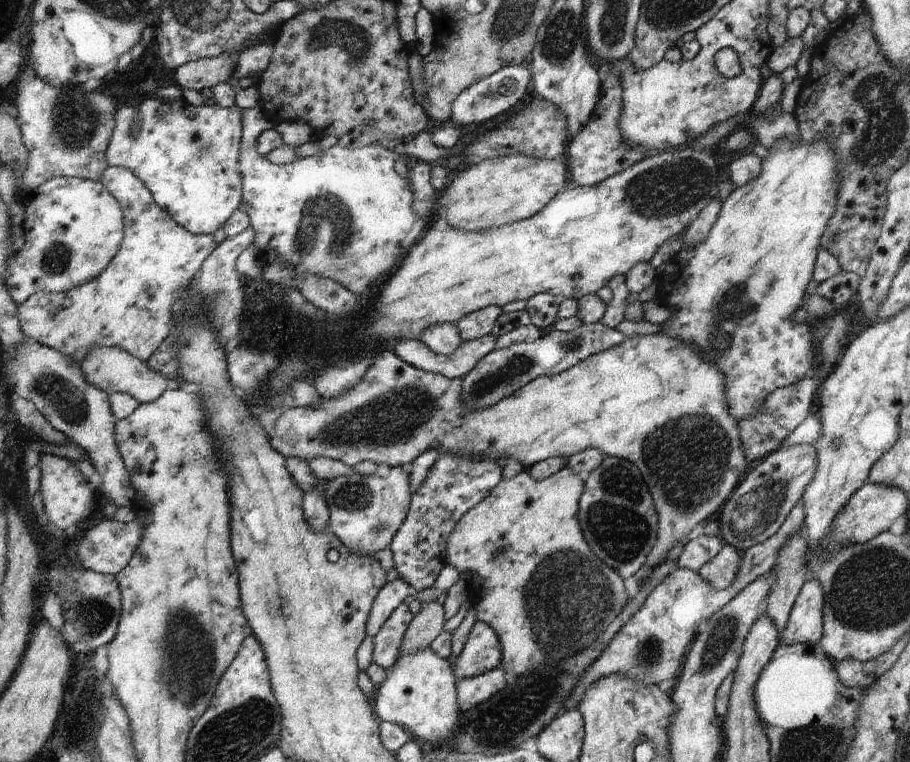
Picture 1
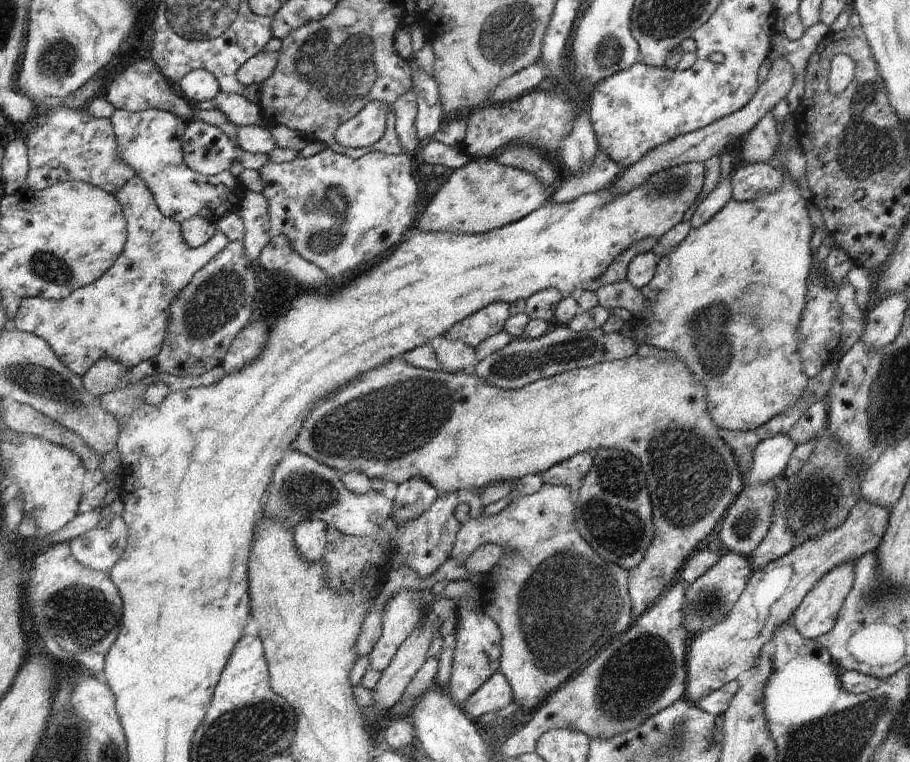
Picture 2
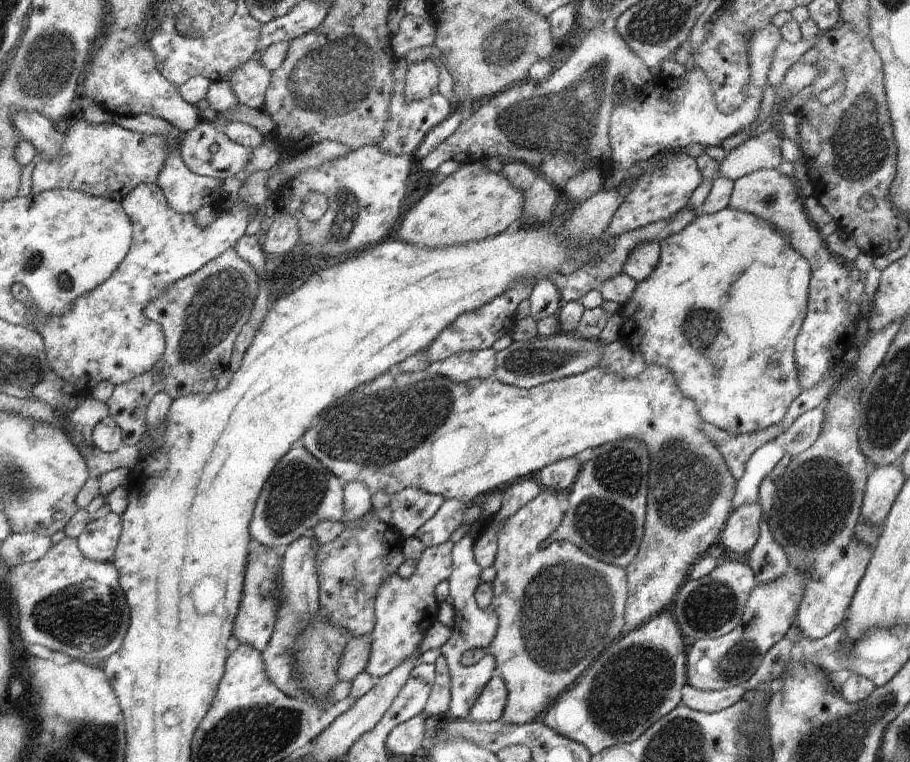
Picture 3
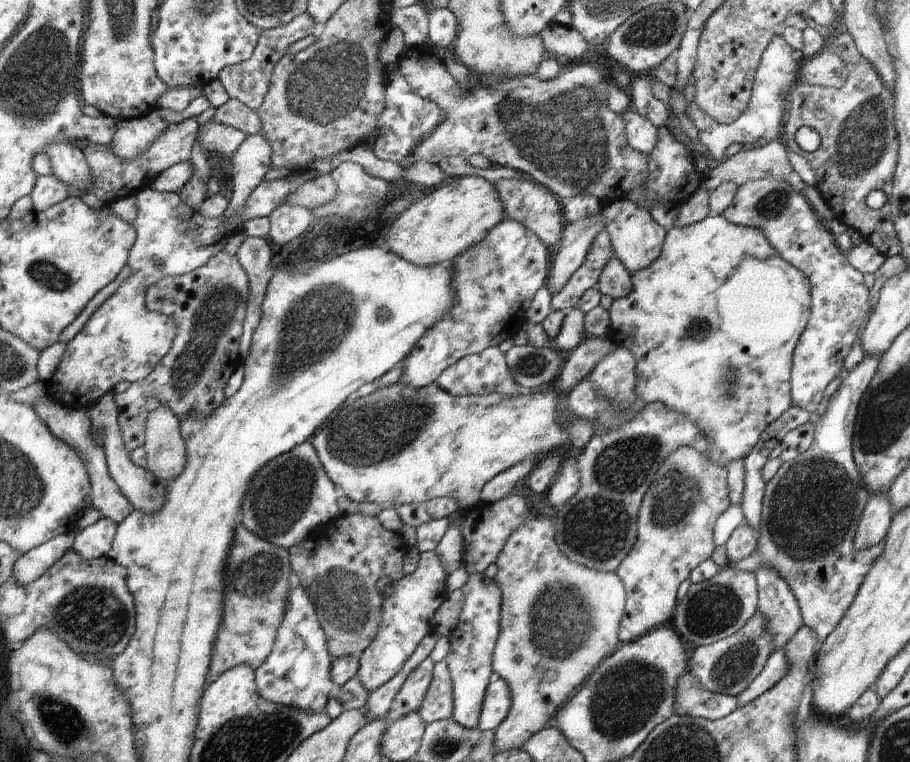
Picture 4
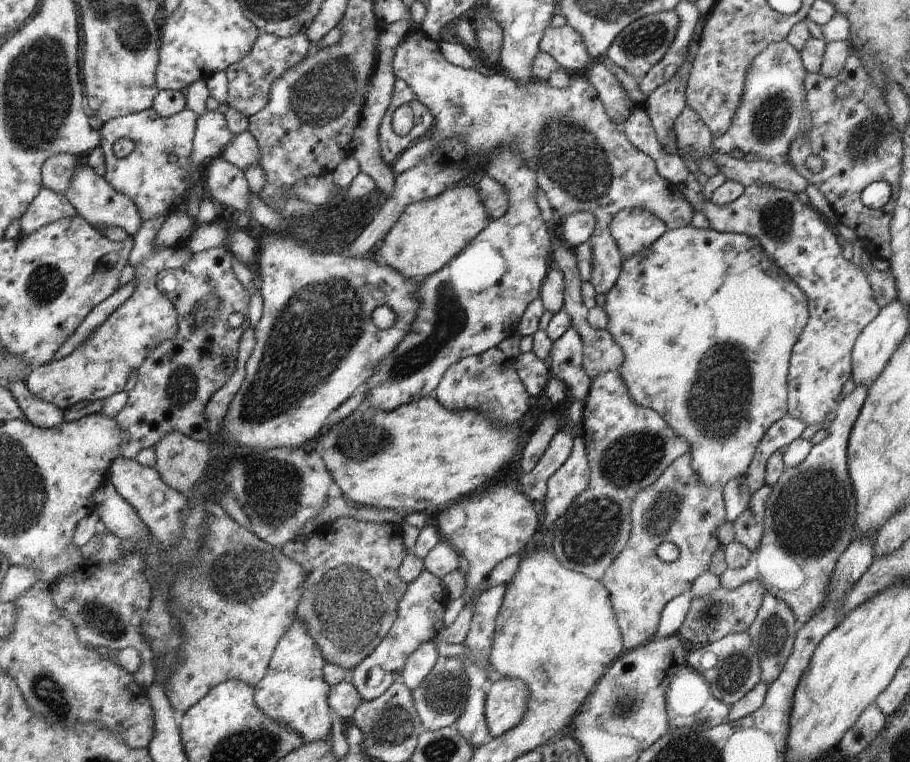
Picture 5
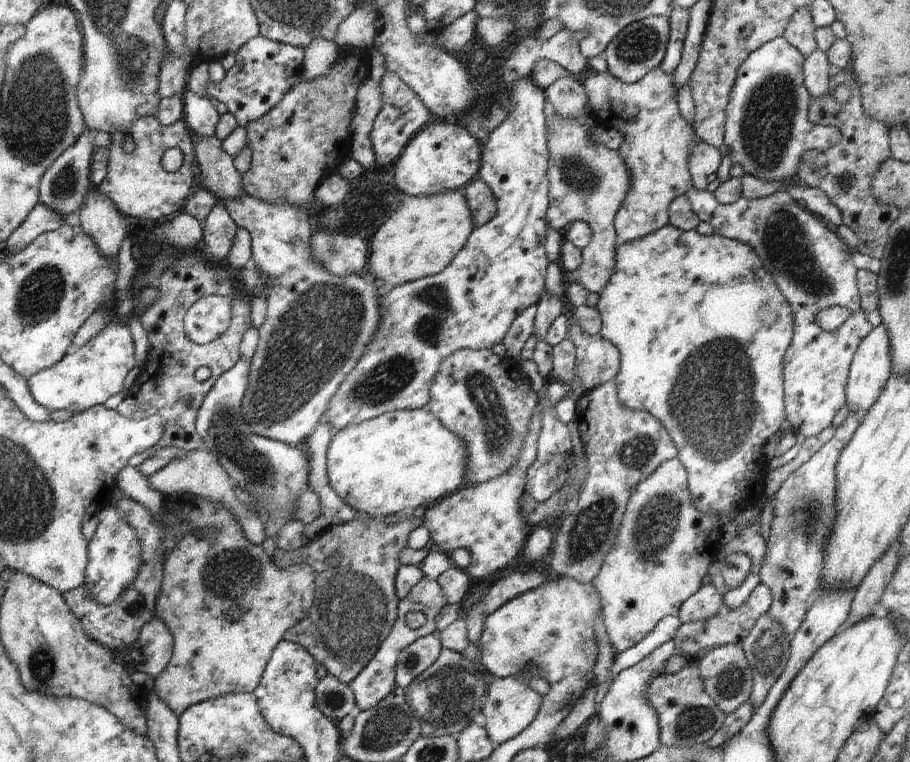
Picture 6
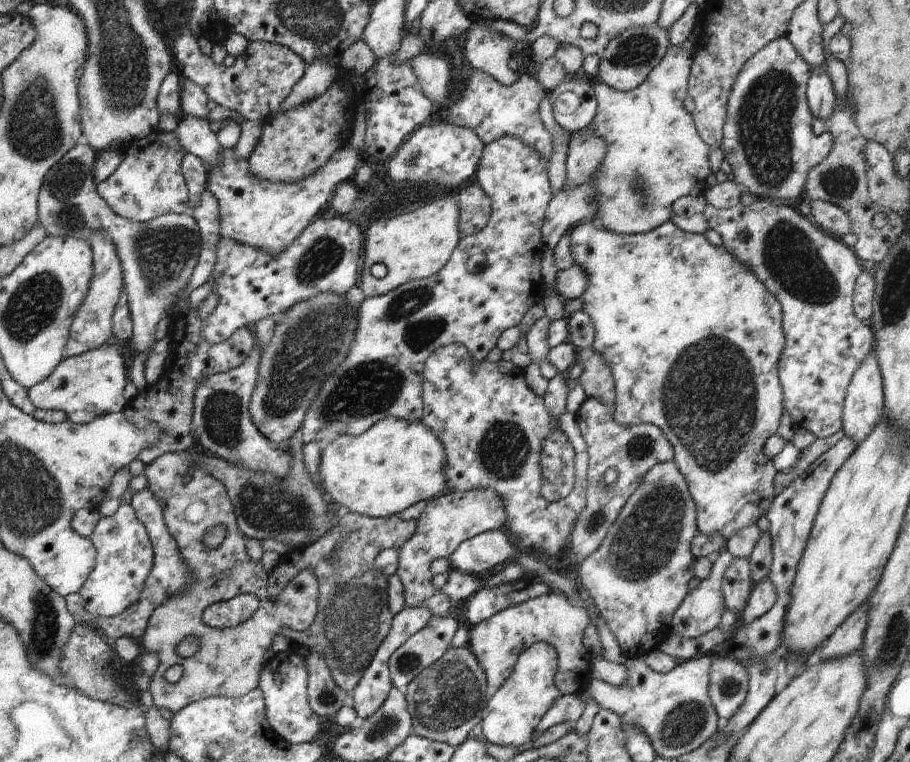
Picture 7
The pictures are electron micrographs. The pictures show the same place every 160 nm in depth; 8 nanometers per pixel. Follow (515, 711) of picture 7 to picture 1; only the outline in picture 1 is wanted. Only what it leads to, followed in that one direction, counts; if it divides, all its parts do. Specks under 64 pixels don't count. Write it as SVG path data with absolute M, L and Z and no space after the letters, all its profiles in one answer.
M497 668L472 678L457 681L457 697L462 712L483 705L495 694L498 694L509 680L507 673Z

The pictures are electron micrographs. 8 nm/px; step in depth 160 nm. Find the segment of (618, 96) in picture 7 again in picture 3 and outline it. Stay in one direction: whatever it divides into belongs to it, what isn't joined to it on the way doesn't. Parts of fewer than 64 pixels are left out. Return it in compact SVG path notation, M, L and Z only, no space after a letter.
M642 241L633 246L623 266L623 272L636 282L643 281L656 268L661 246L659 241Z

